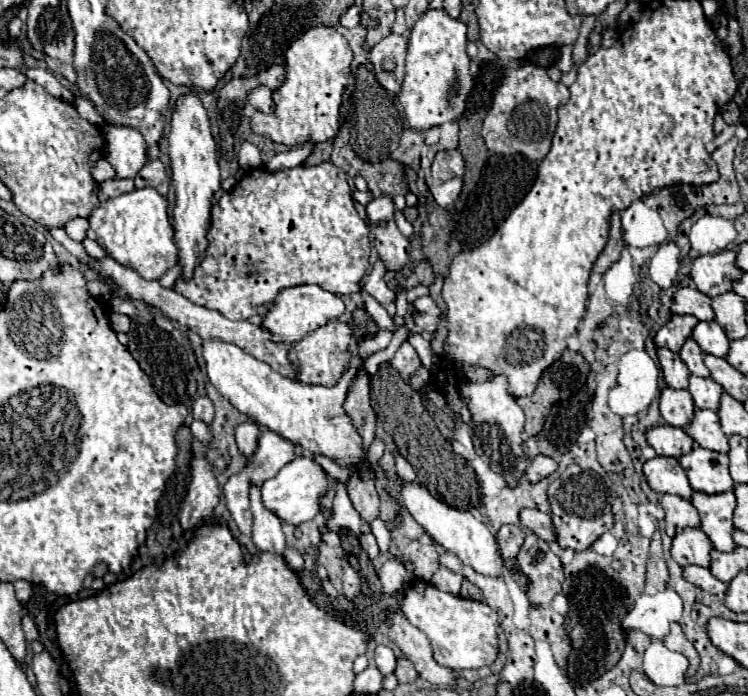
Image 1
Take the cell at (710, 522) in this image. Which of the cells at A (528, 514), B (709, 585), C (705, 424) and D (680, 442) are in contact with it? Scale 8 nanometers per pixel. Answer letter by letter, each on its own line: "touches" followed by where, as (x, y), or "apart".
A: apart
B: apart
C: apart
D: apart

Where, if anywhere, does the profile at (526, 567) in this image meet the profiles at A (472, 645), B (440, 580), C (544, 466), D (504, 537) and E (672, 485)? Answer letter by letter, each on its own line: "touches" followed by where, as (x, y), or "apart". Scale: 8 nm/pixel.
A: apart
B: apart
C: apart
D: touches (521, 546)
E: apart

